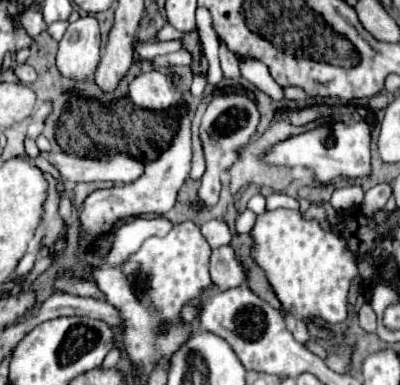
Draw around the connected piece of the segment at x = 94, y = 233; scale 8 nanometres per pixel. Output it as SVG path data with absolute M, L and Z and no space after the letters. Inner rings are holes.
M184 109L182 115L180 115L178 129L174 133L172 143L154 161L146 163L146 171L138 181L134 181L130 185L122 185L122 187L98 189L98 191L88 195L88 199L82 205L82 213L80 213L82 231L84 231L82 245L94 241L96 237L100 237L104 233L108 233L110 227L118 219L126 219L126 217L132 217L132 215L146 215L146 213L164 215L174 207L176 193L190 173L190 159L192 159L192 139L190 139L190 135L192 135L190 133L190 115Z

